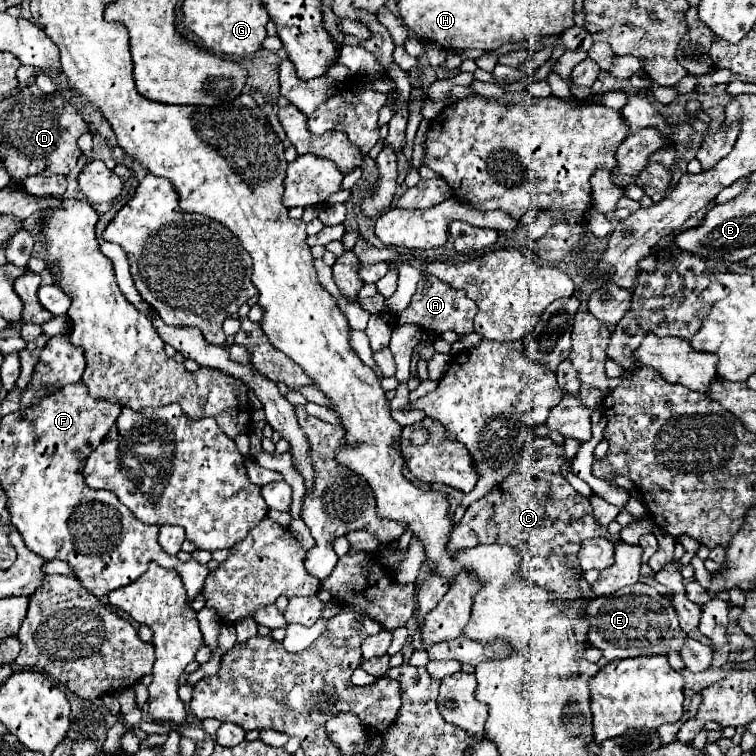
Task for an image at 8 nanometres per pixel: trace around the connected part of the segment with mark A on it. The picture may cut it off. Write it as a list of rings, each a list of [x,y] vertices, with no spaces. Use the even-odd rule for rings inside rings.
[[[423,274],[419,284],[417,284],[417,292],[413,294],[411,304],[403,312],[395,314],[393,318],[395,318],[395,324],[399,324],[399,326],[415,324],[421,330],[433,332],[435,336],[441,336],[447,330],[453,330],[459,336],[463,336],[463,334],[471,334],[473,332],[475,314],[477,314],[477,304],[473,300],[469,300],[463,290],[455,290],[447,282],[441,282],[435,276],[429,276],[429,274],[425,276]]]

